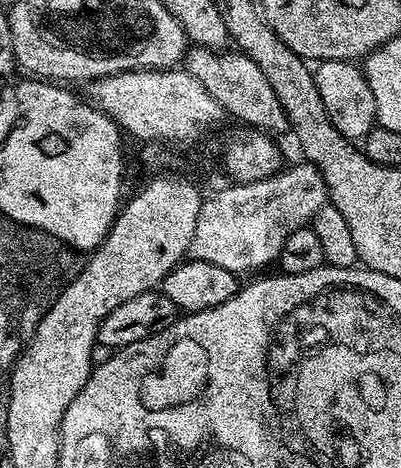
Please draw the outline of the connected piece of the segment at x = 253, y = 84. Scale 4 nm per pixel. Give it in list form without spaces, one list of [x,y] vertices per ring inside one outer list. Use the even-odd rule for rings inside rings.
[[[190,46],[184,56],[183,67],[191,76],[197,77],[201,85],[209,90],[224,112],[243,122],[251,129],[266,131],[271,135],[284,133],[289,129],[288,119],[280,102],[277,101],[273,87],[265,78],[265,73],[258,68],[257,63],[240,51],[216,52],[207,47]]]

